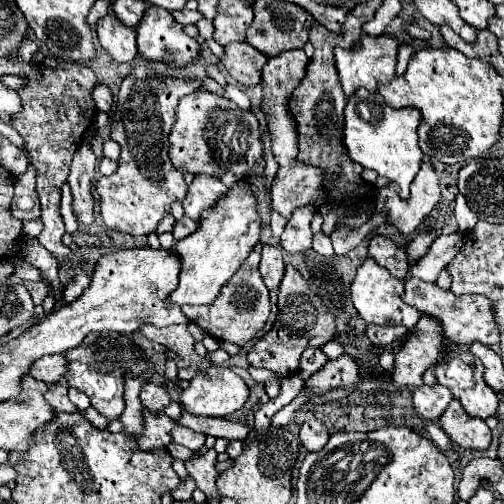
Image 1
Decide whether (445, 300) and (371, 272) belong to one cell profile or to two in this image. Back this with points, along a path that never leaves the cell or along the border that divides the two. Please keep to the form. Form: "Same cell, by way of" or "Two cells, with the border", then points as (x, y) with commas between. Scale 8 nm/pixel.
Two cells, with the border (405, 280), (402, 300), (411, 307), (416, 308), (421, 315)

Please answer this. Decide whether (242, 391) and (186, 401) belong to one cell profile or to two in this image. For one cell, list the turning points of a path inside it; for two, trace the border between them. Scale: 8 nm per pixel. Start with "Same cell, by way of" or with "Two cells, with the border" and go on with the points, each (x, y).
Same cell, by way of (191, 403)

